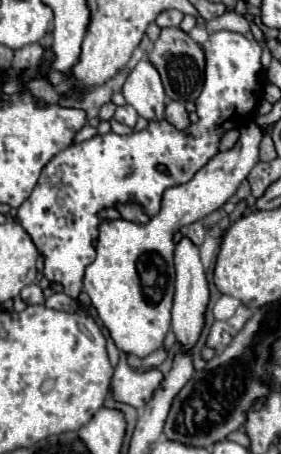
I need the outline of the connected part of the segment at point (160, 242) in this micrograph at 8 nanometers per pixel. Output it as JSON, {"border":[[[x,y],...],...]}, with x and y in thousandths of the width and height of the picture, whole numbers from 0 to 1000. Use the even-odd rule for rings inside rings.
{"border":[[[907,271],[865,280],[858,306],[829,328],[772,337],[673,403],[587,421],[566,474],[530,482],[523,496],[480,496],[438,482],[367,487],[352,496],[345,566],[302,593],[295,628],[331,676],[345,681],[352,707],[381,720],[431,778],[509,791],[580,764],[580,747],[609,720],[609,676],[623,650],[616,513],[801,452],[801,443],[915,363],[929,302],[936,293]]]}

